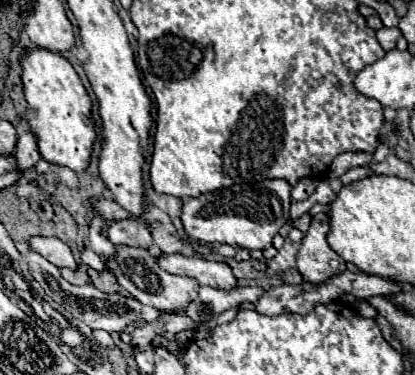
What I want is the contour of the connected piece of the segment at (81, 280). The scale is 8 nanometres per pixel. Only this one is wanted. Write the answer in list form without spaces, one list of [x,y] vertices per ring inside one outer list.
[[[80,265],[76,271],[72,271],[72,269],[60,269],[60,273],[62,273],[62,277],[64,277],[68,283],[72,283],[72,285],[86,285],[86,283],[90,281],[84,265]]]

